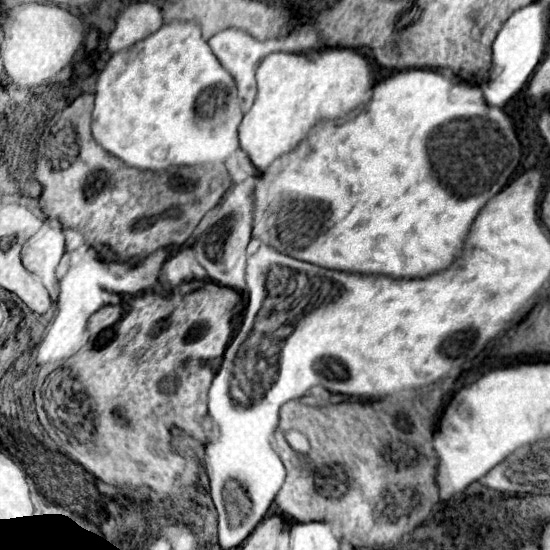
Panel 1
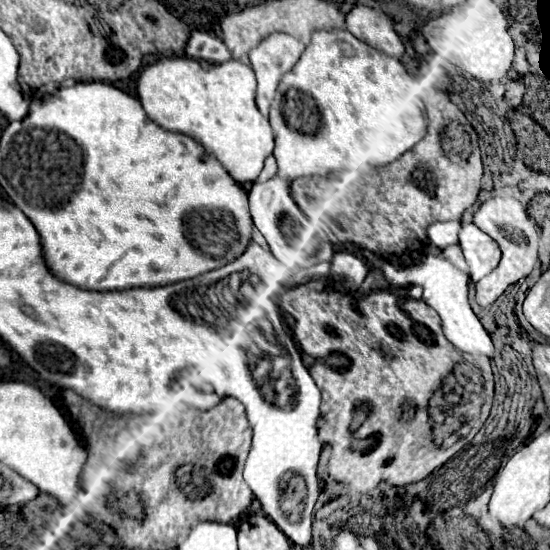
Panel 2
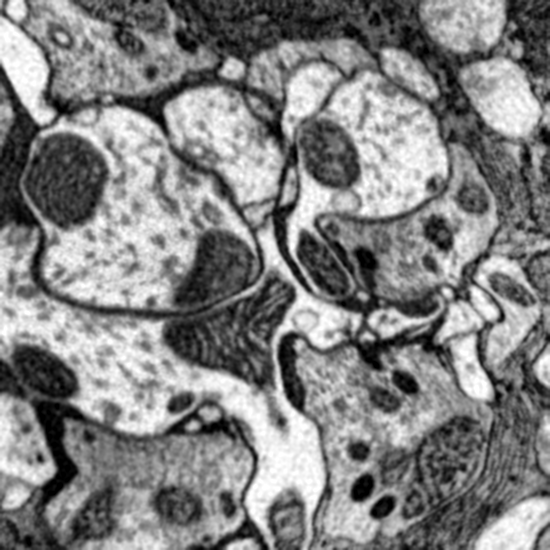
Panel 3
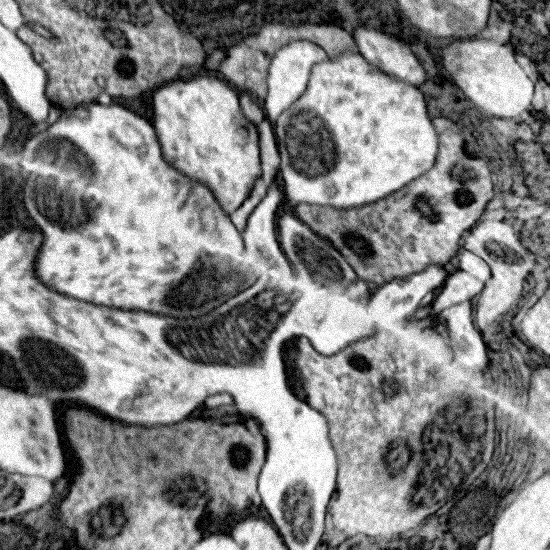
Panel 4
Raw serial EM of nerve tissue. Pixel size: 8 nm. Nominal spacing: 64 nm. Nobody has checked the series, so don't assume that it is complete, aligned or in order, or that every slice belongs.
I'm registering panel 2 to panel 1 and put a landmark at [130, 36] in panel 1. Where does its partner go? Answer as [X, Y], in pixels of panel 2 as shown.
[381, 40]

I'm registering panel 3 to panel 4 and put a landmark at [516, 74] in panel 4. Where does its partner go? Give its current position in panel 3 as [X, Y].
[525, 94]

